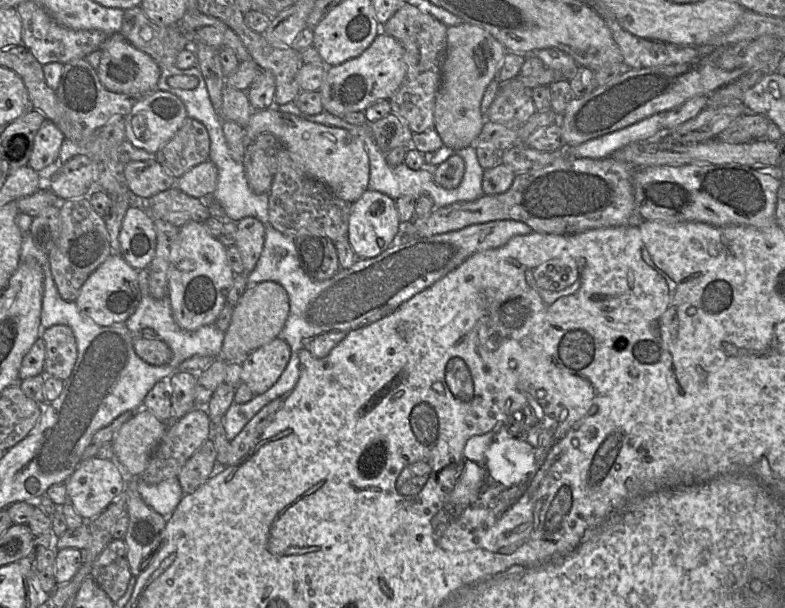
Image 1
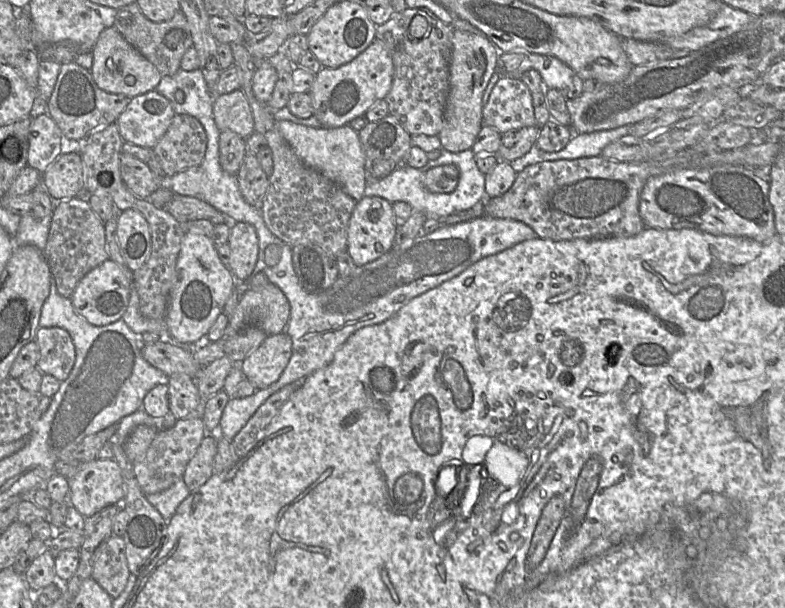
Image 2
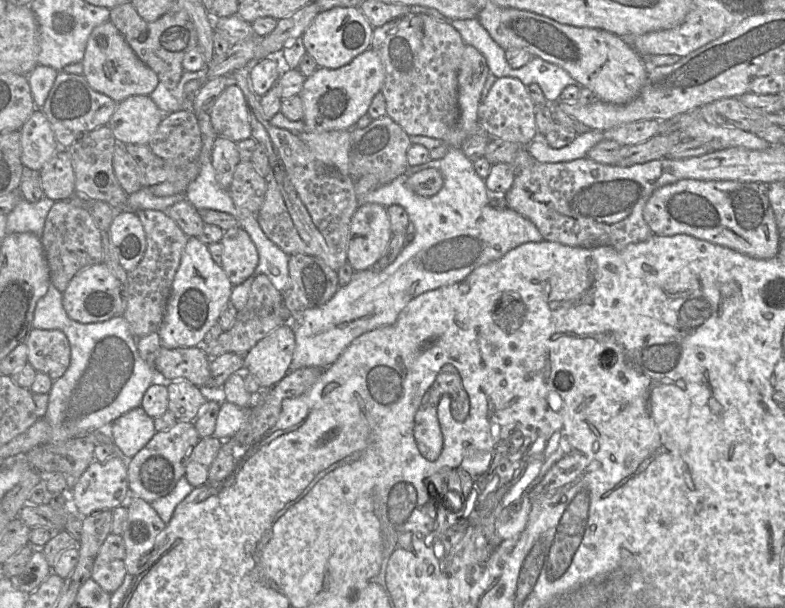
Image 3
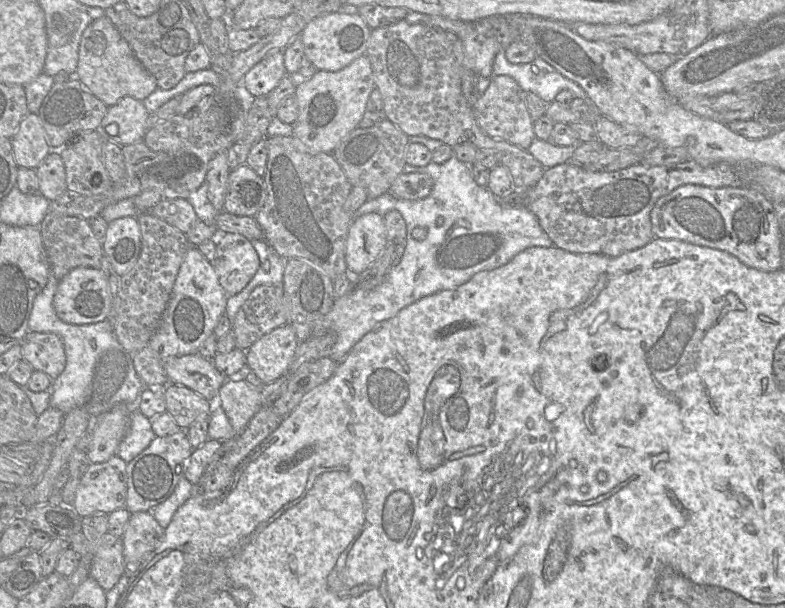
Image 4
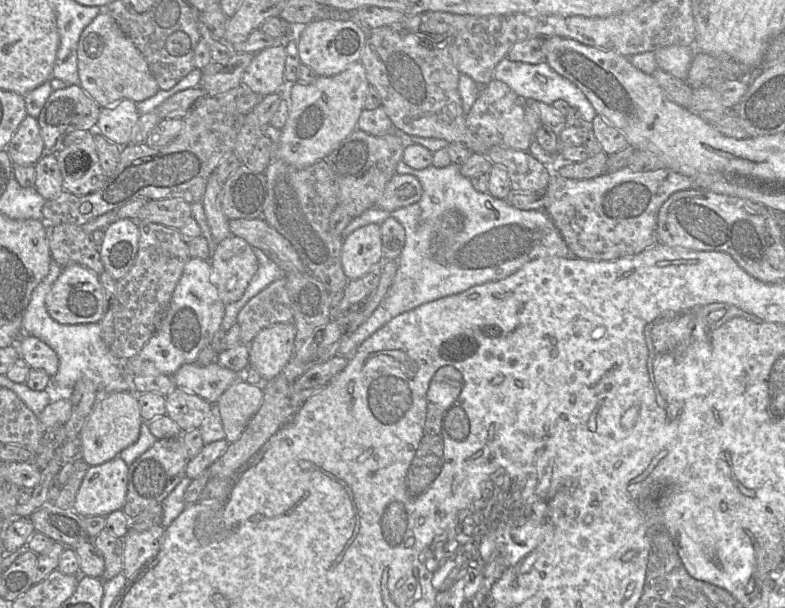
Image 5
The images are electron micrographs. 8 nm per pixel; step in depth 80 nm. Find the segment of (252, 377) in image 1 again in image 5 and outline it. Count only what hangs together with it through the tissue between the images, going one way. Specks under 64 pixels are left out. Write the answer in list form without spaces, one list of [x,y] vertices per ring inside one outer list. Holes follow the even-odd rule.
[[[292,322],[278,323],[261,330],[249,344],[249,367],[270,381],[280,375],[293,358],[296,328]]]

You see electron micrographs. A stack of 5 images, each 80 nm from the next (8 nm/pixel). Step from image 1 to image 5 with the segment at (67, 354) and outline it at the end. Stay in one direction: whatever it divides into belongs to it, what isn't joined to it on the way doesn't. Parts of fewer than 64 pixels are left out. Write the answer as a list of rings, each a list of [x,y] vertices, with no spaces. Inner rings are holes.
[[[27,335],[16,340],[20,357],[32,370],[44,370],[50,377],[56,375],[59,369],[59,358],[56,352],[37,337]]]

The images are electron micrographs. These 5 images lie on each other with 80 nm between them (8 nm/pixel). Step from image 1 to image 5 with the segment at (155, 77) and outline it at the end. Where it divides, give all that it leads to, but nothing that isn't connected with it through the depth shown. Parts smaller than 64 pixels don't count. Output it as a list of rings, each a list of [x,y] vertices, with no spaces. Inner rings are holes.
[[[105,9],[83,30],[77,48],[77,65],[79,84],[101,108],[124,99],[142,102],[159,91],[143,55]]]

